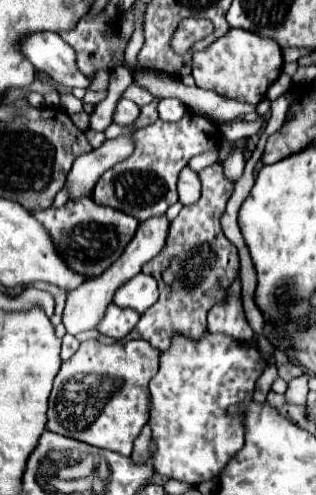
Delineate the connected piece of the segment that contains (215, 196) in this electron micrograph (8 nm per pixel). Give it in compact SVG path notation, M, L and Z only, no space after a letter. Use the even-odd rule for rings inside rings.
M213 164L199 172L201 178L201 198L191 204L183 206L179 216L171 222L167 242L163 250L151 258L143 272L155 276L159 282L159 300L141 316L139 324L131 330L129 336L121 340L121 344L129 340L147 340L161 352L171 348L173 336L179 332L191 340L199 340L207 332L207 312L215 304L223 304L227 298L227 288L237 278L239 272L239 256L235 256L237 248L225 238L221 230L221 214L225 212L225 204L233 192L233 186L225 180L221 164ZM171 258L181 258L181 270L173 286L165 286L161 280L161 272L169 266Z

